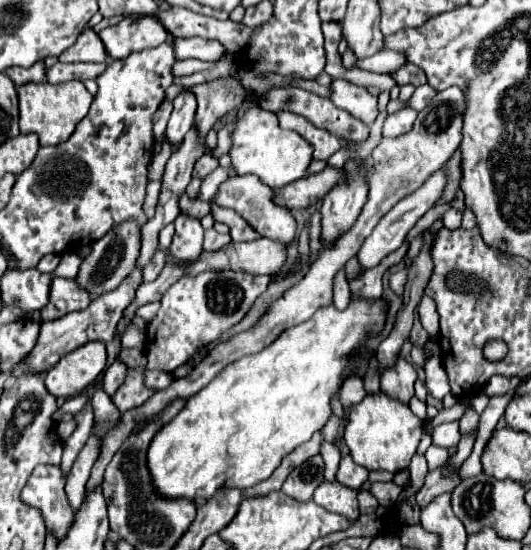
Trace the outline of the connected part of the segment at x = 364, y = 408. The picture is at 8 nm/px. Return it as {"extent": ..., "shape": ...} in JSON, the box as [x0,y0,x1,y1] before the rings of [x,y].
{"extent":[346,390,424,474],"shape":[[[382,390],[376,394],[366,394],[362,402],[350,408],[350,422],[346,426],[346,444],[350,448],[350,456],[356,464],[368,470],[388,470],[392,474],[408,468],[412,456],[422,438],[424,420],[420,420],[408,404],[390,398]]]}

